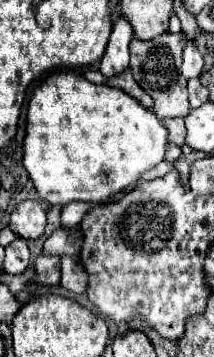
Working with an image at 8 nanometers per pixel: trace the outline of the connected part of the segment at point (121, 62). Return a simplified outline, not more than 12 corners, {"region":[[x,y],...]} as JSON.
{"region":[[120,17],[114,23],[100,71],[106,79],[128,69],[134,33]]}

